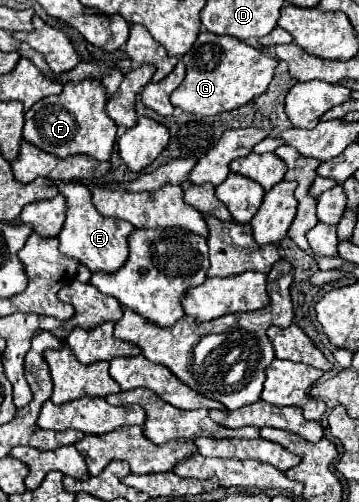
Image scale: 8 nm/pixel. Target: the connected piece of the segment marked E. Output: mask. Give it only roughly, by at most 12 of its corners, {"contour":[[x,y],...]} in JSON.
{"contour":[[84,184],[54,186],[66,198],[60,252],[90,272],[128,258],[130,222],[98,214]]}

